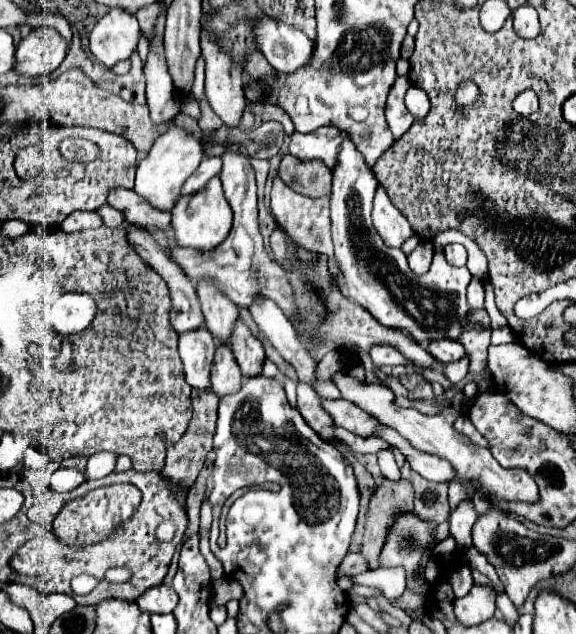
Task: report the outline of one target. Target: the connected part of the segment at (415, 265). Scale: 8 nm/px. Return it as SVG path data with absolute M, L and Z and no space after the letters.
M420 243L410 255L408 255L408 263L410 268L416 275L424 275L430 269L430 261L434 255L434 245L430 243Z

